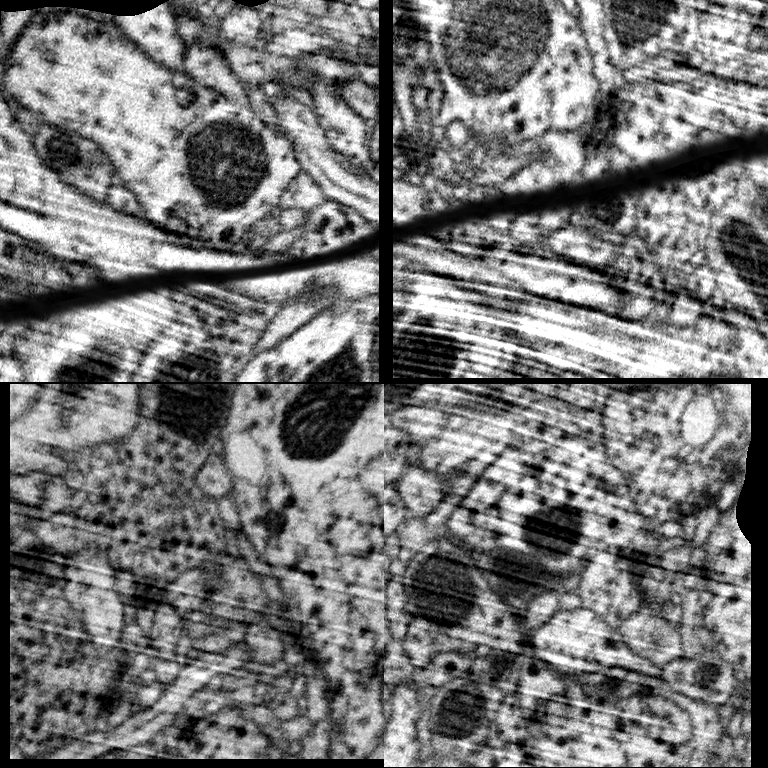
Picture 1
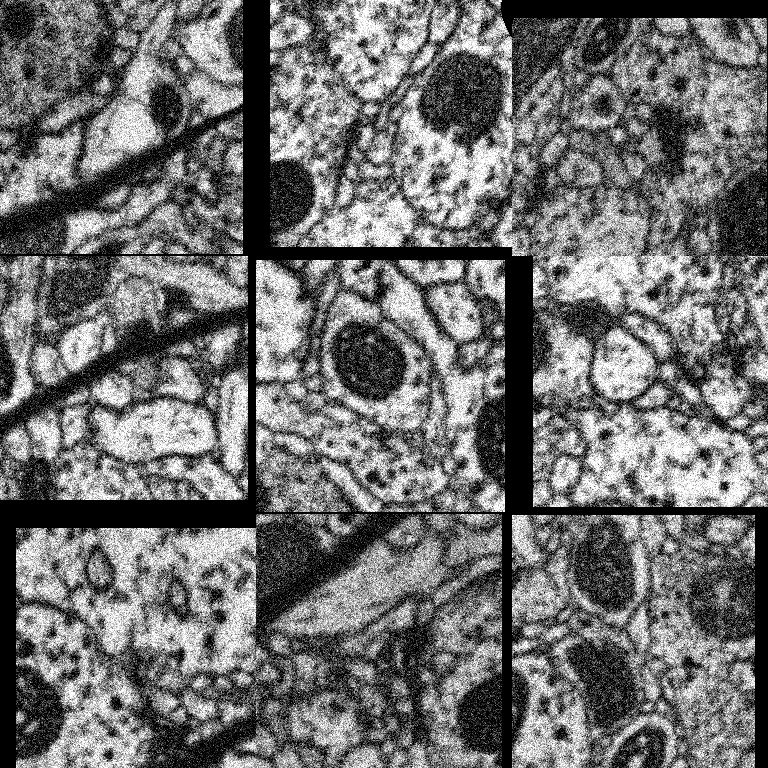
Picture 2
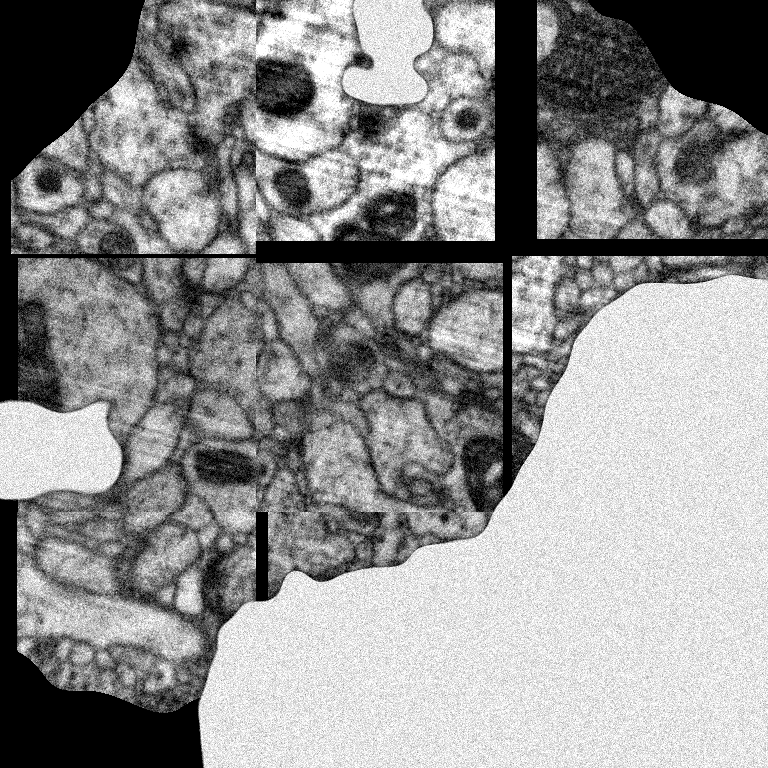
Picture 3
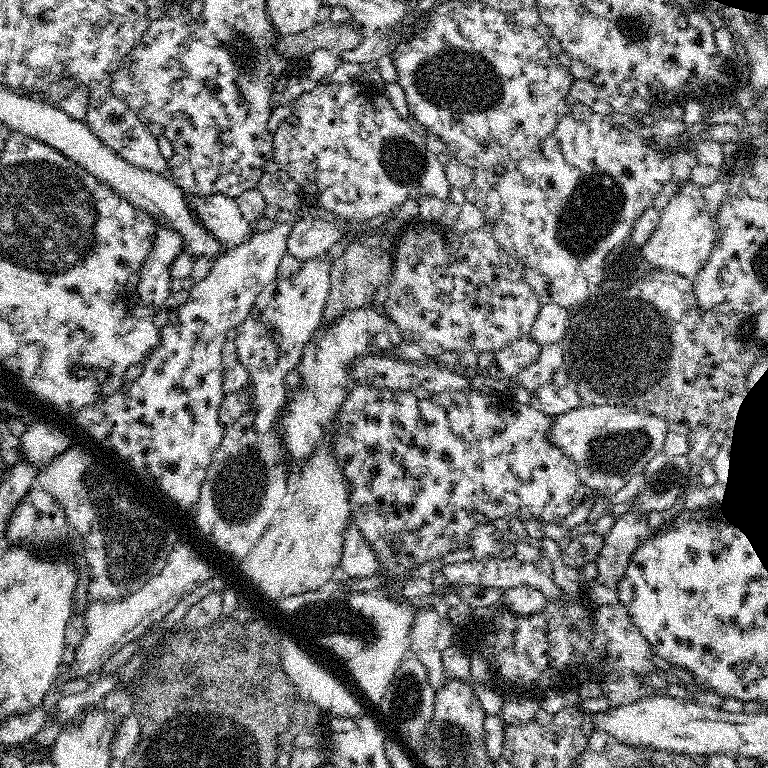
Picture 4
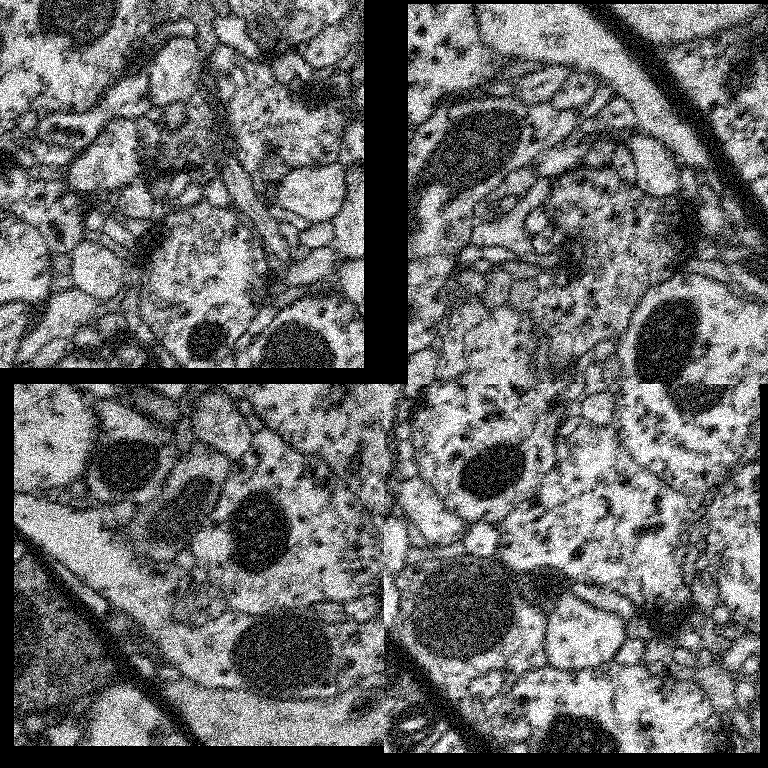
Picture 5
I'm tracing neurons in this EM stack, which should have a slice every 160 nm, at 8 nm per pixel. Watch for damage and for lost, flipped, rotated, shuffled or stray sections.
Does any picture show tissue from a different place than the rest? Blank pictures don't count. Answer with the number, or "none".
3

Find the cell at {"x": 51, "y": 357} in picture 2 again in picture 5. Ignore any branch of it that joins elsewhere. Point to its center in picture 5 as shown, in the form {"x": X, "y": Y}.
{"x": 130, "y": 97}

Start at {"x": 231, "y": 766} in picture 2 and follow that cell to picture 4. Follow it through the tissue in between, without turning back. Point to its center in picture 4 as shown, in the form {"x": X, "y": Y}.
{"x": 308, "y": 238}

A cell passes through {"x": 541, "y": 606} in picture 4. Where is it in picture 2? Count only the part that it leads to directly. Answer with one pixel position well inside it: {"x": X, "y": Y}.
{"x": 731, "y": 40}

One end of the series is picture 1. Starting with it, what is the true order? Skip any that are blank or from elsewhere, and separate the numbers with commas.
1, 4, 5, 2

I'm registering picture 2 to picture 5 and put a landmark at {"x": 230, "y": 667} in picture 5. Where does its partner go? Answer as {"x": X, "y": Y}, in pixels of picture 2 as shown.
{"x": 218, "y": 47}

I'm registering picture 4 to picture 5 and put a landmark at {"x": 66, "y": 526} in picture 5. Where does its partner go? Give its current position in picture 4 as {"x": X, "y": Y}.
{"x": 98, "y": 630}

